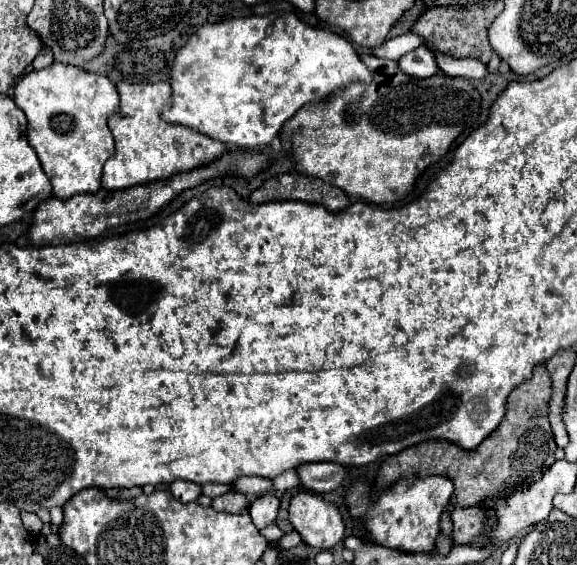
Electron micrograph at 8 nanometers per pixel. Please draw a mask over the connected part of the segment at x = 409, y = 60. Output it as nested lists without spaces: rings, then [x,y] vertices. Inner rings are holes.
[[[425,45],[423,47],[417,47],[417,49],[409,51],[409,53],[405,53],[397,61],[397,65],[401,67],[401,71],[405,71],[407,75],[417,77],[417,79],[431,77],[431,75],[435,75],[439,71],[437,61],[435,61],[435,55]]]

